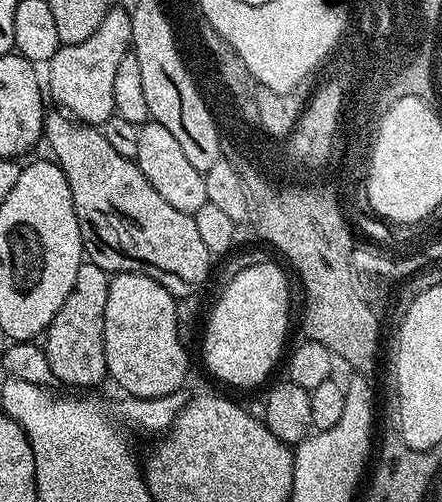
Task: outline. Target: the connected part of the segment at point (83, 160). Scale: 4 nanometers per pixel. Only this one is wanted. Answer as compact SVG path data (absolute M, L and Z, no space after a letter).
M63 112L48 113L45 118L45 142L51 145L53 160L65 172L73 196L73 208L77 212L77 224L81 228L81 240L86 261L97 264L108 275L144 274L176 296L195 294L207 282L211 274L213 255L201 241L194 217L185 212L177 212L145 180L138 162L120 156L105 140L102 129L89 126L86 122L76 122Z

